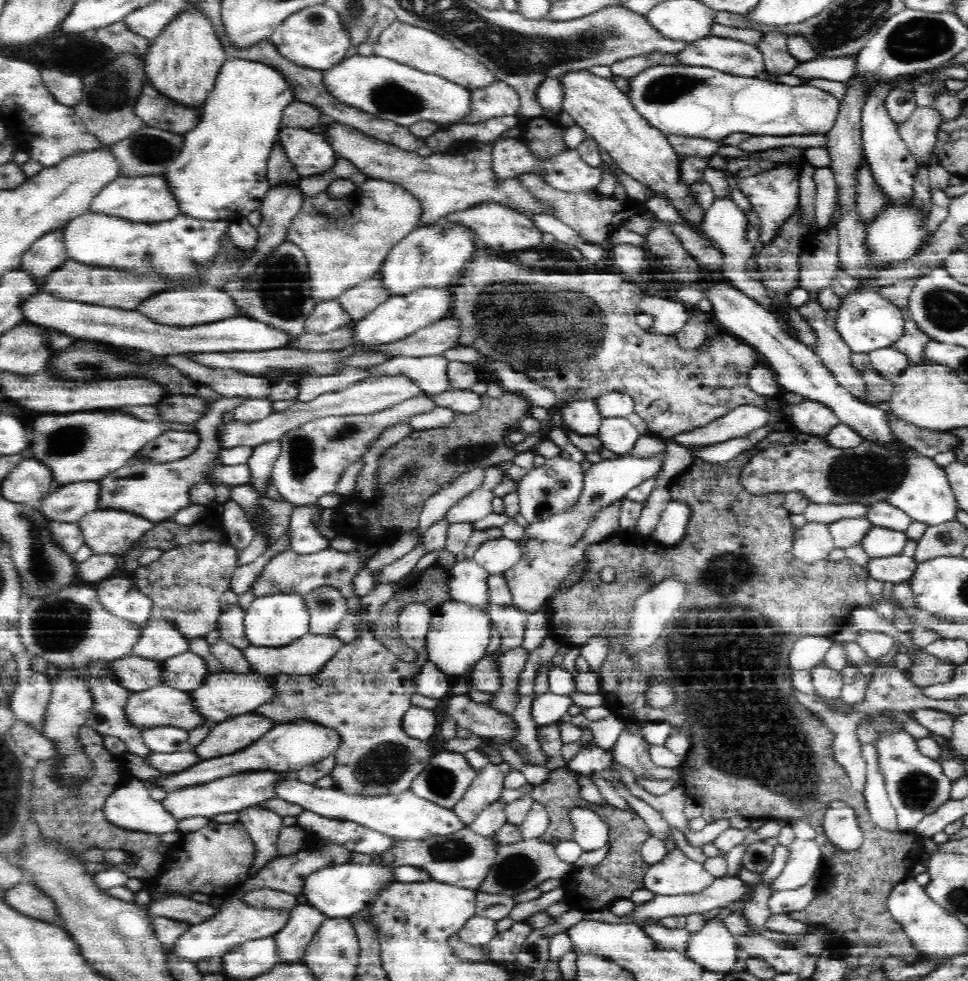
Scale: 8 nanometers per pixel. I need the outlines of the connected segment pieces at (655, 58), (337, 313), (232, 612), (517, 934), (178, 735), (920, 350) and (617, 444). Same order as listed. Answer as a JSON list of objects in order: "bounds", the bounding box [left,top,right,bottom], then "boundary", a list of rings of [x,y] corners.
[{"bounds":[610,53,680,79],"boundary":[[[674,53],[655,54],[633,56],[610,66],[614,77],[622,77],[631,79],[633,76],[640,74],[650,66],[676,66],[680,62],[680,57]]]},{"bounds":[303,298,351,334],"boundary":[[[334,298],[334,300],[320,302],[314,307],[306,317],[303,330],[306,333],[324,334],[342,328],[348,322],[351,322],[349,313],[342,308],[340,301]]]},{"bounds":[217,605,253,651],"boundary":[[[236,605],[222,611],[217,621],[220,640],[224,640],[242,651],[246,651],[253,646],[246,639],[244,618],[245,610],[240,605]]]},{"bounds":[488,922,533,964],"boundary":[[[515,922],[508,930],[499,932],[488,942],[488,956],[497,964],[511,963],[517,960],[524,940],[533,928],[526,922]]]},{"bounds":[141,726,194,754],"boundary":[[[177,726],[152,727],[141,733],[146,746],[153,752],[166,754],[194,750],[187,741],[189,731]]]},{"bounds":[894,315,930,366],"boundary":[[[907,315],[903,334],[894,342],[894,346],[908,357],[911,366],[924,365],[929,362],[924,350],[928,342],[930,337],[914,324],[912,317]]]},{"bounds":[597,417,641,456],"boundary":[[[626,417],[602,419],[597,437],[605,449],[620,456],[626,456],[641,438],[638,430]]]}]

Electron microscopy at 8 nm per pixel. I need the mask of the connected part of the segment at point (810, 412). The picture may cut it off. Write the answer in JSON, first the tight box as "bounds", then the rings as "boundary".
{"bounds":[791,399,841,438],"boundary":[[[806,399],[798,405],[792,405],[791,408],[791,422],[798,432],[826,438],[838,424],[841,424],[836,413],[817,401]]]}

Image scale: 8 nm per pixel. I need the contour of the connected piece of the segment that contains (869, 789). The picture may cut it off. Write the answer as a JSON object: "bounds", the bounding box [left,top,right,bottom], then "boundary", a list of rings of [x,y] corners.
{"bounds":[861,743,899,831],"boundary":[[[861,743],[861,753],[867,764],[866,782],[862,791],[869,815],[880,828],[899,831],[897,814],[889,801],[884,777],[879,771],[878,751],[873,744]]]}

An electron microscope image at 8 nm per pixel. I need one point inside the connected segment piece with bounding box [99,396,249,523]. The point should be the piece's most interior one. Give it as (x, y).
(157, 491)

